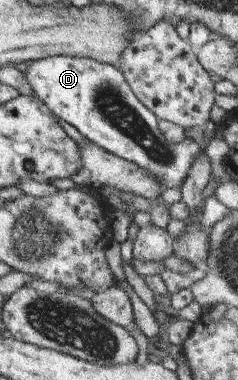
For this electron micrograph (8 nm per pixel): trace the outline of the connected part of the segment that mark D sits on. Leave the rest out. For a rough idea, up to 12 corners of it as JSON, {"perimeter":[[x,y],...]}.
{"perimeter":[[49,56],[23,75],[54,116],[179,188],[201,152],[172,144],[121,70]]}

